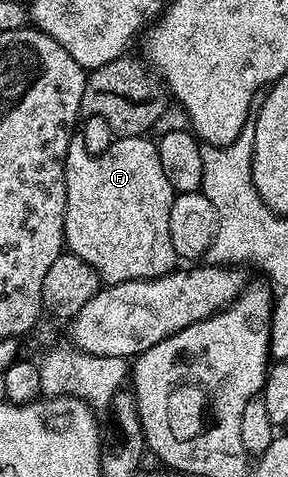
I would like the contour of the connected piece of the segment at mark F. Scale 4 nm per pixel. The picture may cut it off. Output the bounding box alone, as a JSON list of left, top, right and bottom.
[63,137,177,284]

